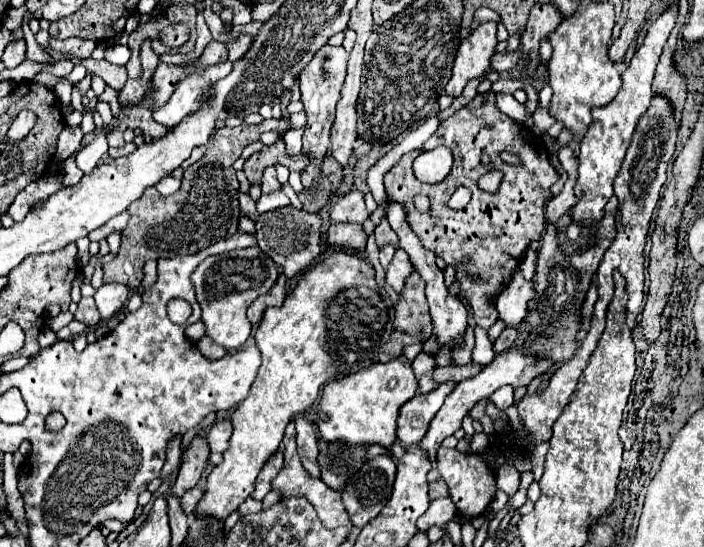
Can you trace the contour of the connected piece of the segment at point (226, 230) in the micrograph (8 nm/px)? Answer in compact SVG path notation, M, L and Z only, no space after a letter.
M269 119L261 125L239 125L239 127L223 127L219 129L207 153L185 169L185 177L181 181L181 189L175 195L163 197L155 187L145 191L137 203L131 203L127 211L131 219L127 227L121 231L121 247L113 261L103 265L103 281L105 283L125 283L131 291L137 291L143 279L143 265L147 259L163 259L177 255L197 253L199 249L209 247L233 233L237 233L237 179L233 163L241 155L241 149L259 139L263 131L285 133L289 129L289 121Z

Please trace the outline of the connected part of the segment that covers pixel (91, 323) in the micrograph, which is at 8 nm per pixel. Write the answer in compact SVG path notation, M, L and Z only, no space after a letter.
M81 297L79 307L75 311L75 319L81 321L81 323L85 323L87 327L95 327L99 323L99 311L95 307L93 297Z

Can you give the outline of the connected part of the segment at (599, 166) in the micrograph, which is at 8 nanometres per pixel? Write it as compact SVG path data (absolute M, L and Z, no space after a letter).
M669 5L659 17L657 21L649 27L643 45L635 51L631 63L627 65L627 69L623 71L623 85L617 93L617 97L603 107L593 107L591 115L593 115L593 123L589 125L585 137L581 139L581 153L579 153L579 173L577 173L577 183L575 183L575 193L579 195L579 203L571 209L573 219L575 221L583 221L587 217L591 219L601 219L603 217L603 209L607 205L607 201L613 195L613 179L617 177L617 171L621 169L621 159L625 157L625 147L629 145L629 139L633 135L633 127L637 123L637 119L647 111L649 101L653 97L653 89L651 89L651 81L655 75L655 65L661 57L663 45L675 25L675 17L677 17L677 9L679 5Z

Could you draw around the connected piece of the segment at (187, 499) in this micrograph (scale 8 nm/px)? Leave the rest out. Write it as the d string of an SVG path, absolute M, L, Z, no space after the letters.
M193 487L193 489L189 489L183 497L181 497L181 507L183 507L183 511L187 513L187 515L191 515L193 511L195 511L195 507L197 507L197 503L199 503L199 499L203 497L203 489L201 487Z

